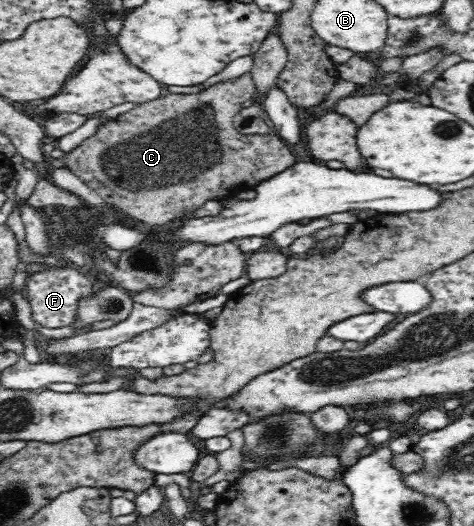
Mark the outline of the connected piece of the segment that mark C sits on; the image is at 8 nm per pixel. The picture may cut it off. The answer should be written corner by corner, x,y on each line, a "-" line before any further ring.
246,72
238,78
230,78
224,82
216,82
212,86
208,86
196,94
163,94
155,101
142,103
128,110
120,116
110,119
107,123
98,127
94,135
82,141
80,145
64,154
65,166
70,169
78,178
92,188
108,205
114,205
124,215
130,215
138,222
147,224
148,226
164,226
168,222
174,220
182,220
188,218
190,214
194,214
194,210
202,204
206,204
210,200
220,200
233,198
236,194
240,194
247,189
253,189
258,186
261,181
276,176
276,174
284,172
293,164
296,164
296,156
292,154
288,144
280,138
275,132
271,134
240,134
233,125
233,116
242,110
242,103
251,99
257,92
251,72

